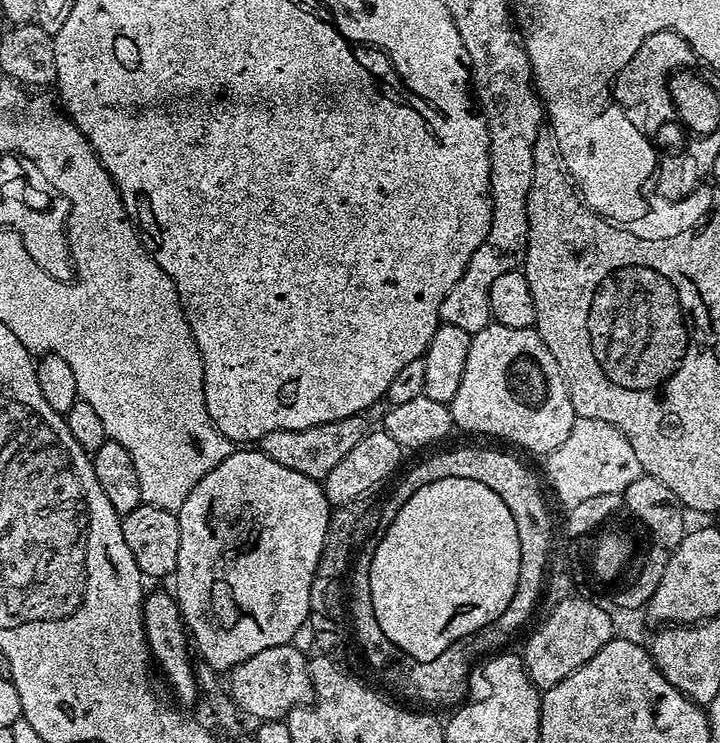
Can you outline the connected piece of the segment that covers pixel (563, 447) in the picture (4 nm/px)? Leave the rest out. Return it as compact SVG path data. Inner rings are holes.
M577 417L569 437L545 460L548 480L565 509L578 506L584 499L595 495L622 494L626 486L643 475L641 463L635 457L630 442L617 428L598 418Z

